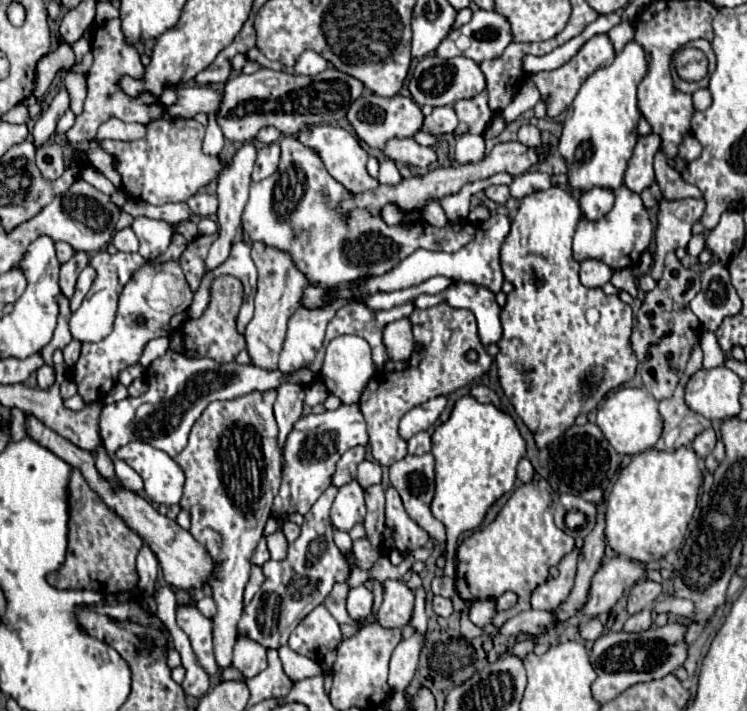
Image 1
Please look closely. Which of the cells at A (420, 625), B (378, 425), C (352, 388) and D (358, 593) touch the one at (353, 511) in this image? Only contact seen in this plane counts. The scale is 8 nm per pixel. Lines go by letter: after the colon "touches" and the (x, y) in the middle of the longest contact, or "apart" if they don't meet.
A: apart
B: apart
C: apart
D: apart

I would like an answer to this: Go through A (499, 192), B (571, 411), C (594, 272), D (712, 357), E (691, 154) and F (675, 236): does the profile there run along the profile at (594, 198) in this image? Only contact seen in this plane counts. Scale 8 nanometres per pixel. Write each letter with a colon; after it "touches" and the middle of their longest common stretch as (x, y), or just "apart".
A: apart
B: touches (579, 205)
C: apart
D: apart
E: apart
F: apart

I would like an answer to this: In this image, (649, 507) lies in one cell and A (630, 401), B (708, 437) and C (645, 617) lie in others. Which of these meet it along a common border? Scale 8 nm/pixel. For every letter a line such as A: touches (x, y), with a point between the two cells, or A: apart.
A: touches (642, 451)
B: touches (695, 453)
C: apart

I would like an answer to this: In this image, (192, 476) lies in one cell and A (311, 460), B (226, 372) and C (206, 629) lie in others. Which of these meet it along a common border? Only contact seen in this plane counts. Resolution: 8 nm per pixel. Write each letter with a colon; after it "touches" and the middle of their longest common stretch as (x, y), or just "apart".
A: touches (280, 483)
B: touches (214, 401)
C: touches (213, 646)

